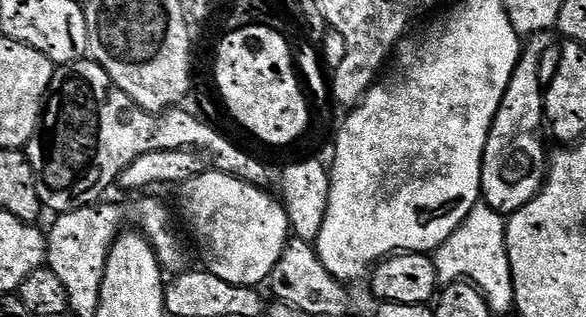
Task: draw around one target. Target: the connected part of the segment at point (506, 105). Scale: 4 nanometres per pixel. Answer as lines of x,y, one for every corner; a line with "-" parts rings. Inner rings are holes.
536,33
531,41
522,46
519,61
515,64
509,87
501,99
495,121
491,124
491,134
483,149
483,187
482,200
489,208
504,215
516,213
525,203
529,203
539,193
539,186
545,180
545,157
543,145
535,134
535,128
544,116
544,82
539,82
539,68
543,65
543,52
550,47
547,33

